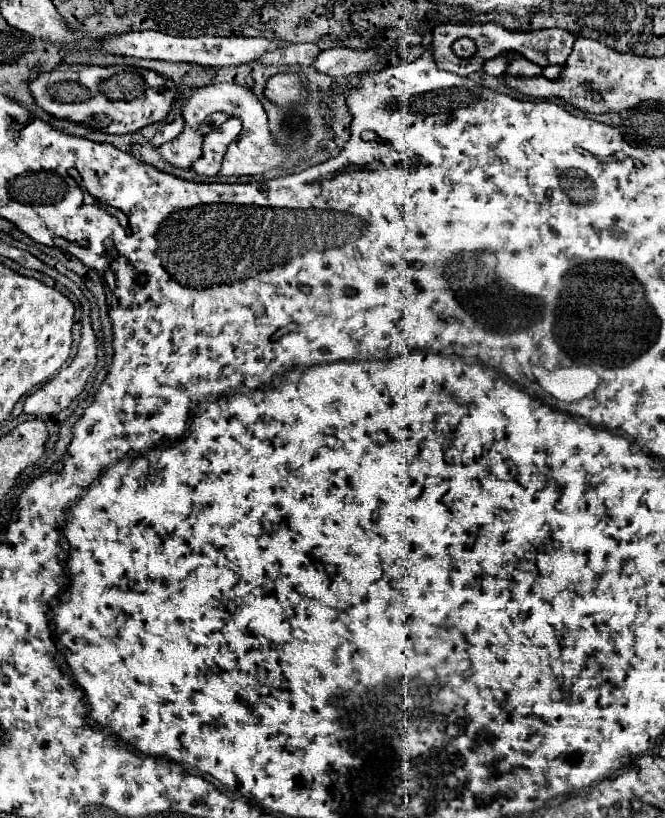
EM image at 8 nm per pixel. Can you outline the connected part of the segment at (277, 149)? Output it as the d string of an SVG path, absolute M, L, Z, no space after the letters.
M218 82L216 84L210 84L206 88L200 88L190 98L182 100L184 130L182 130L182 134L178 138L174 138L172 142L162 144L158 148L160 156L166 162L170 162L170 164L174 164L178 168L186 168L182 164L182 158L180 156L182 154L200 154L202 152L202 140L204 140L204 136L198 132L198 126L206 120L208 114L212 114L216 110L226 112L226 114L236 116L236 118L242 120L242 132L240 132L240 136L234 142L230 142L230 146L228 146L228 150L224 154L224 162L222 162L220 174L224 174L224 176L256 176L256 174L264 174L264 172L280 166L282 162L286 162L290 150L286 150L286 146L280 146L274 140L274 136L272 136L272 132L268 128L266 112L262 108L262 104L256 100L256 96L250 90L246 90L246 88L220 90L220 84Z

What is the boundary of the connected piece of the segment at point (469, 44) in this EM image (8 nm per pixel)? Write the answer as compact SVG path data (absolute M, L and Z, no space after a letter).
M460 38L460 40L454 42L454 52L458 56L462 56L462 58L468 58L468 56L472 56L476 52L476 44L470 38Z

